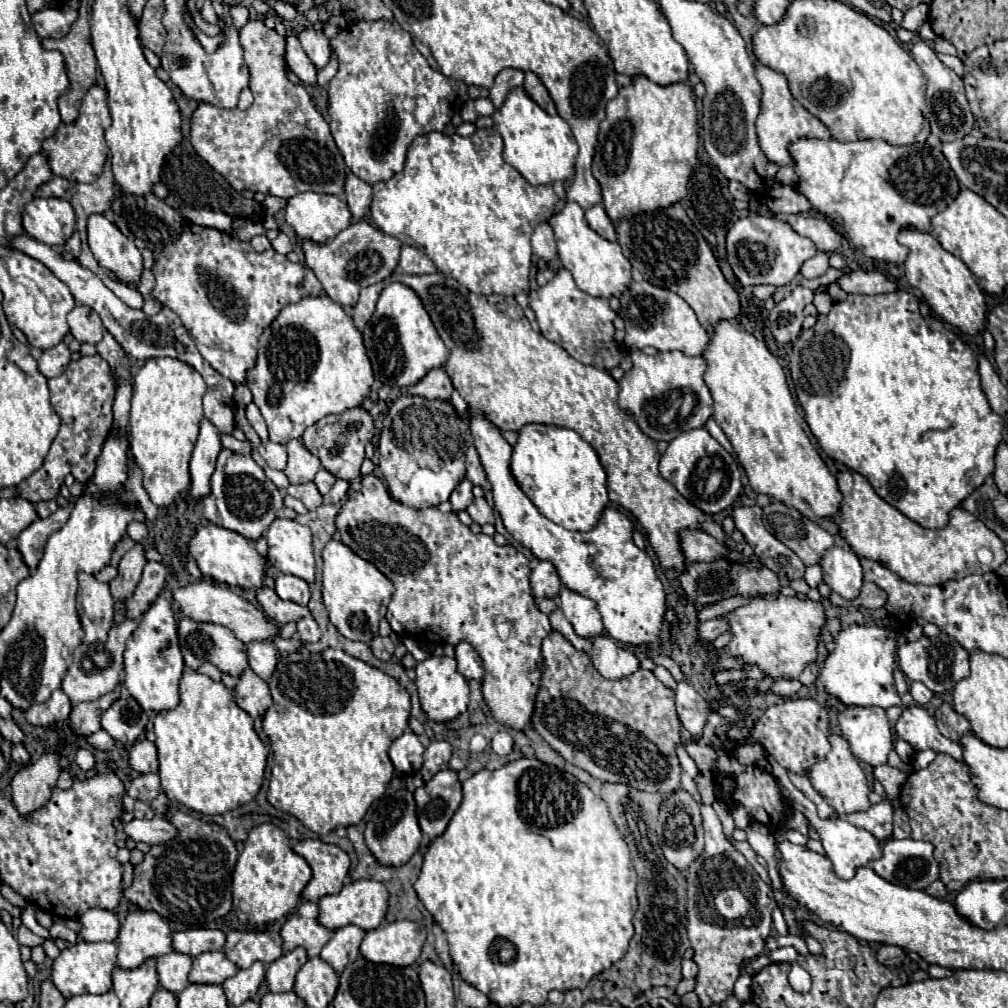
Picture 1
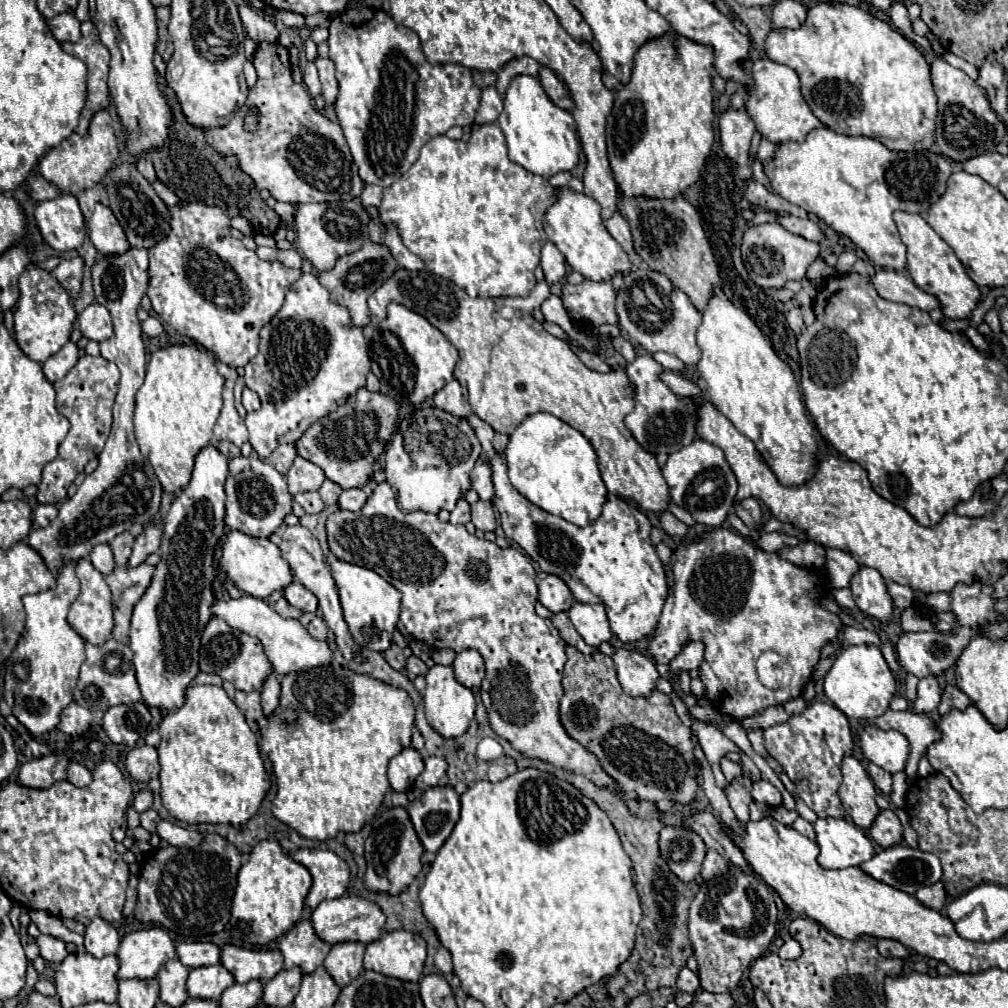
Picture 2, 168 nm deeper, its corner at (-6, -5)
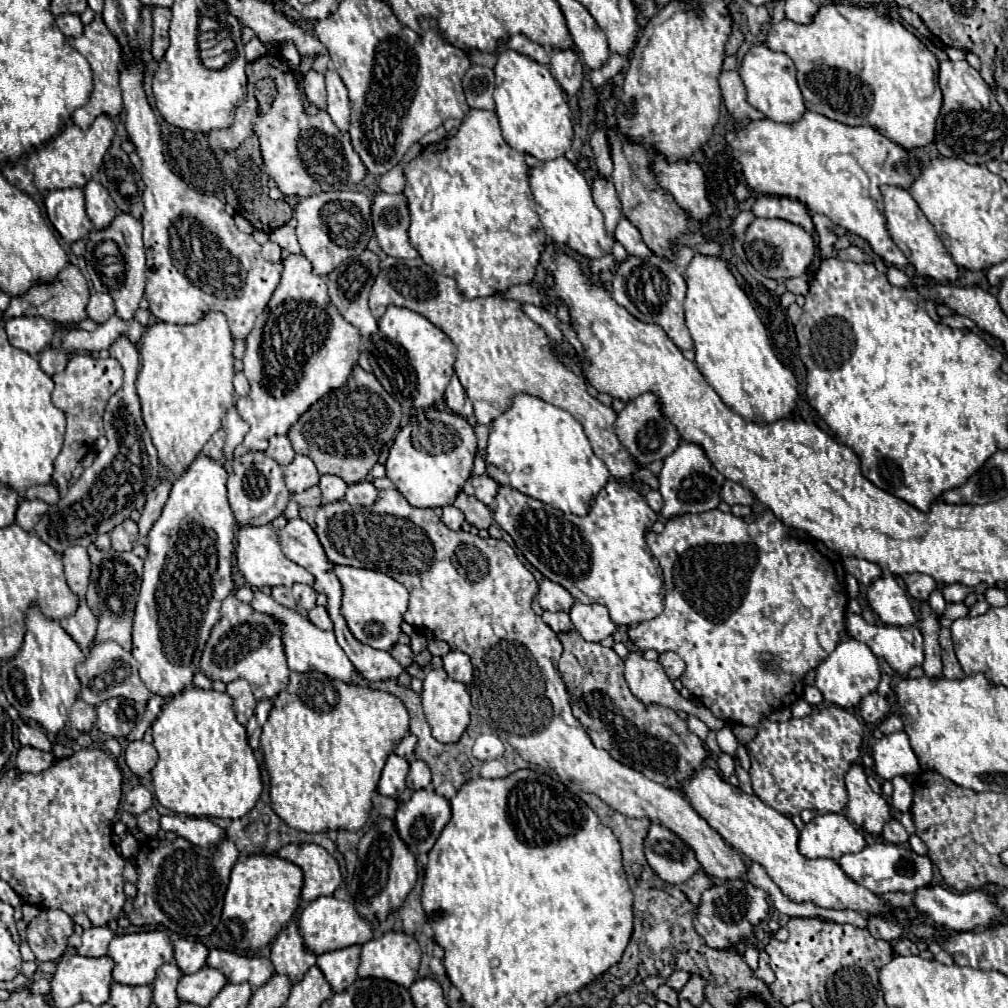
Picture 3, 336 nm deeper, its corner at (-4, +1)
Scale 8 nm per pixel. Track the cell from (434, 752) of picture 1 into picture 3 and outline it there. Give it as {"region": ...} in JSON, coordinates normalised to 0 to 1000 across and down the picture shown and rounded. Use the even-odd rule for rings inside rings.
{"region":[[[408,755],[408,761],[406,761],[406,769],[404,769],[404,781],[408,785],[414,785],[414,783],[422,783],[428,779],[428,765],[424,761],[422,755]]]}

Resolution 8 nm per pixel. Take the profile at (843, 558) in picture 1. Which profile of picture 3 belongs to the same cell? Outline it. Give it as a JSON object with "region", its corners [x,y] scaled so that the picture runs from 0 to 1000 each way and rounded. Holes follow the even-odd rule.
{"region":[[[884,568],[874,570],[868,578],[862,580],[860,596],[866,602],[866,606],[874,612],[874,616],[880,620],[910,620],[910,612],[906,608],[900,586],[892,582]]]}

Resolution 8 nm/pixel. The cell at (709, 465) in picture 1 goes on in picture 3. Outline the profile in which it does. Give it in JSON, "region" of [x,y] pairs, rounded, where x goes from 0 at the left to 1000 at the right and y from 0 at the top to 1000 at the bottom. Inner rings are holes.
{"region":[[[676,438],[674,443],[670,445],[670,449],[666,449],[660,455],[658,465],[654,469],[654,487],[658,491],[656,511],[660,515],[664,515],[664,513],[670,513],[670,511],[697,509],[697,507],[709,505],[715,497],[713,489],[715,489],[717,477],[719,477],[719,473],[703,459],[703,455],[699,453],[699,449],[695,447],[693,441]]]}

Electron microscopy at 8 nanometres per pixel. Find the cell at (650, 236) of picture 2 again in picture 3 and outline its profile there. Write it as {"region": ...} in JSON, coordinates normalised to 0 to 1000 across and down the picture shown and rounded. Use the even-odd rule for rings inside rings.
{"region":[[[604,126],[602,128],[602,136],[604,136],[604,150],[606,150],[606,160],[610,164],[608,168],[608,184],[612,188],[612,195],[618,203],[618,213],[636,229],[638,233],[638,239],[642,241],[642,245],[650,251],[650,253],[656,253],[656,255],[662,255],[666,257],[668,255],[668,237],[676,235],[682,227],[684,227],[684,215],[680,213],[680,209],[676,205],[672,205],[670,197],[666,193],[662,193],[658,188],[652,186],[652,180],[644,168],[646,164],[646,154],[644,150],[638,146],[638,142],[634,140],[626,140],[624,136],[616,134],[610,126]]]}

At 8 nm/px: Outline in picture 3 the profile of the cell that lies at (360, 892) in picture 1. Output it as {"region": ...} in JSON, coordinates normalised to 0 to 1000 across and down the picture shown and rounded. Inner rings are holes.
{"region":[[[318,890],[318,892],[313,892],[311,896],[307,896],[299,904],[295,918],[297,918],[297,926],[301,930],[303,941],[309,943],[311,947],[320,947],[320,945],[334,943],[334,941],[348,939],[348,938],[360,938],[370,930],[368,918],[362,916],[354,908],[352,900],[346,894],[336,894],[332,890]]]}

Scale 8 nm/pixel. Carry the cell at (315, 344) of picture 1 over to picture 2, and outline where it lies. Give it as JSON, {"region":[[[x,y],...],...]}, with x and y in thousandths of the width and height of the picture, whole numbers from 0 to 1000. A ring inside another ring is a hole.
{"region":[[[301,271],[285,289],[279,309],[259,326],[257,350],[243,362],[243,382],[259,396],[259,406],[243,414],[247,439],[261,455],[279,439],[295,439],[313,418],[362,384],[366,368],[360,326],[348,320],[340,303],[328,299],[311,271]]]}

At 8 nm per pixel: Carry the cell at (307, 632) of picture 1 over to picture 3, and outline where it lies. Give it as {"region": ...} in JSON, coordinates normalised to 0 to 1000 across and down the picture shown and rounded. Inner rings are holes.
{"region":[[[314,600],[313,604],[307,606],[307,616],[313,618],[316,624],[330,624],[330,618],[328,618],[328,614],[326,614],[324,604],[318,602],[318,600]]]}

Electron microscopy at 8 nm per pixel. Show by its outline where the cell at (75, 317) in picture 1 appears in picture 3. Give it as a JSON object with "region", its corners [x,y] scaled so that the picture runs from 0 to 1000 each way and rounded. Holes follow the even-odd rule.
{"region":[[[92,291],[86,301],[86,311],[88,311],[88,316],[92,316],[96,320],[104,320],[104,316],[108,316],[108,313],[114,311],[110,293],[108,291]]]}

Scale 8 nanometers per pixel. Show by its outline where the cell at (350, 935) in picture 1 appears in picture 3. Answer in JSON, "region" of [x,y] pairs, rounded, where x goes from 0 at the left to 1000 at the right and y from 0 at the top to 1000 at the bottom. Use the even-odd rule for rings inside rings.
{"region":[[[348,938],[348,939],[320,945],[314,949],[314,959],[320,963],[330,985],[338,985],[352,975],[354,959],[356,959],[356,945],[358,945],[358,939]]]}

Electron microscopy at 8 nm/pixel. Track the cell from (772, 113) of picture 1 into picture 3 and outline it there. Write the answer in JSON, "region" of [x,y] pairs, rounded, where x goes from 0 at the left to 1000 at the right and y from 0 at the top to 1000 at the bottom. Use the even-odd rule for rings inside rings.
{"region":[[[747,45],[733,66],[733,74],[741,88],[741,100],[753,108],[759,116],[771,120],[771,122],[787,122],[795,118],[799,112],[797,94],[793,90],[793,84],[789,80],[789,63],[779,55],[765,51],[761,45]]]}

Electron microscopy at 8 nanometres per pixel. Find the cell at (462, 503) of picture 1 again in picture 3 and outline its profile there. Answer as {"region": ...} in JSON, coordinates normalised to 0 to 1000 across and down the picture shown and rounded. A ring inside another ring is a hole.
{"region":[[[439,503],[439,511],[438,511],[438,517],[445,523],[445,525],[449,525],[449,527],[453,527],[453,525],[457,525],[457,519],[461,517],[461,513],[457,511],[457,507],[453,507],[451,503]]]}

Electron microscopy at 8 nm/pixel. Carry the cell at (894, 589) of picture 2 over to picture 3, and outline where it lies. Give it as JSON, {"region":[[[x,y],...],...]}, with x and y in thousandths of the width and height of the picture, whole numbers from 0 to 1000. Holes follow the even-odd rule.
{"region":[[[904,568],[898,572],[898,578],[900,578],[900,584],[902,584],[902,590],[912,594],[912,596],[920,596],[924,586],[928,584],[928,576],[922,572],[922,570],[916,570],[916,568]]]}

